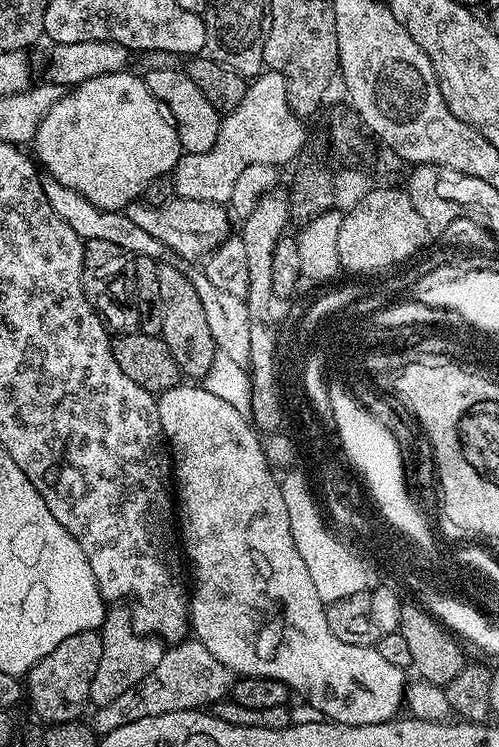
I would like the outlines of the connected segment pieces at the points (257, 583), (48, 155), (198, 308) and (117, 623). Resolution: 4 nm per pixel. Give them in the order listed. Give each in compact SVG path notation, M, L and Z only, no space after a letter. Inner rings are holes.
M181 382L175 388L159 393L156 405L174 465L174 484L178 489L178 536L182 541L183 555L190 561L190 576L194 581L190 588L191 635L204 644L206 650L210 650L210 654L214 654L214 658L218 658L218 662L222 662L222 666L226 666L237 677L274 678L285 684L295 695L297 692L298 695L305 696L309 706L317 708L321 712L317 713L325 721L349 724L357 728L367 724L384 724L387 720L397 719L406 704L405 669L385 662L375 646L350 646L350 642L342 642L334 638L334 634L330 634L330 626L326 626L324 613L326 605L318 598L318 590L314 590L310 570L306 568L306 562L302 562L302 554L298 554L298 546L294 544L294 534L290 530L290 513L286 510L286 498L282 498L280 489L281 481L276 478L274 474L276 472L268 462L265 445L256 437L257 429L250 423L249 417L234 410L233 406L222 401L217 395L210 394L209 390L192 382Z
M132 70L102 74L65 91L64 96L42 118L34 141L35 159L39 167L53 176L62 186L76 190L94 206L111 212L124 212L128 205L143 197L146 186L154 178L169 175L180 161L182 149L178 130L168 115L168 108L144 85Z
M161 267L158 274L158 287L162 294L162 339L170 350L174 362L180 367L181 373L189 381L200 382L215 362L218 349L214 338L211 337L209 323L202 302L189 277L176 268Z
M112 606L105 611L104 627L99 629L99 634L102 638L102 658L98 661L94 683L90 686L90 701L96 708L114 702L114 698L138 686L138 682L142 682L142 678L146 678L146 674L162 662L166 651L165 641L138 631L131 611L124 606Z

